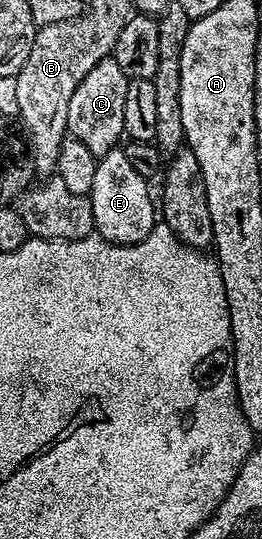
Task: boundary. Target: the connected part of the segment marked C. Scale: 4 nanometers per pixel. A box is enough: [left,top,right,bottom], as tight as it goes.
[67,56,128,156]

